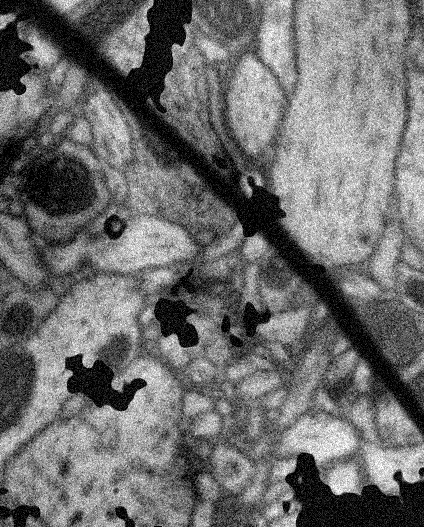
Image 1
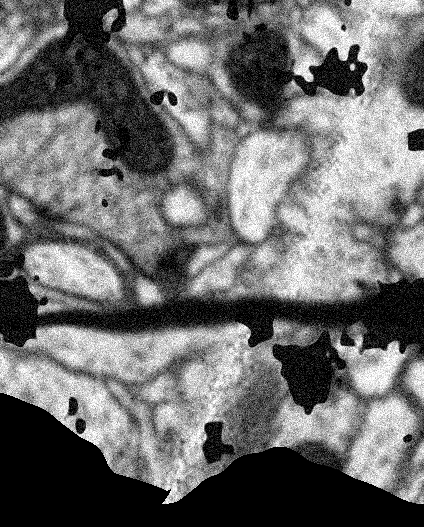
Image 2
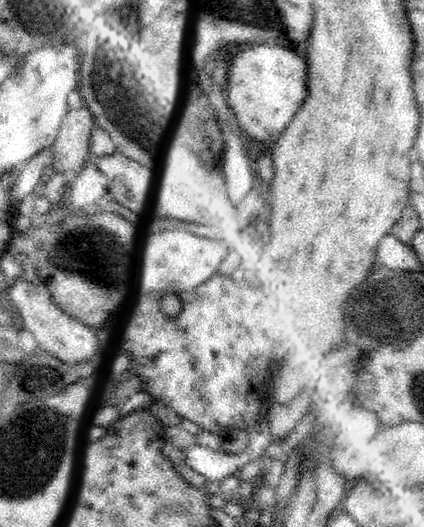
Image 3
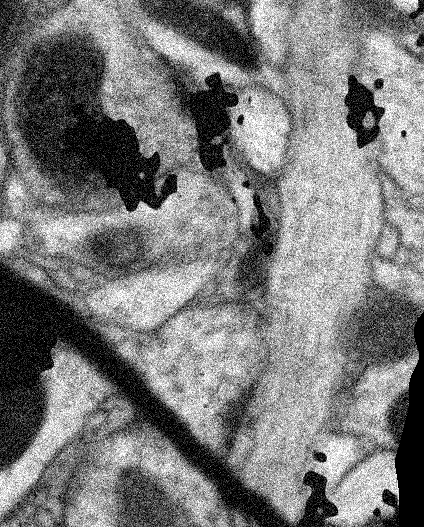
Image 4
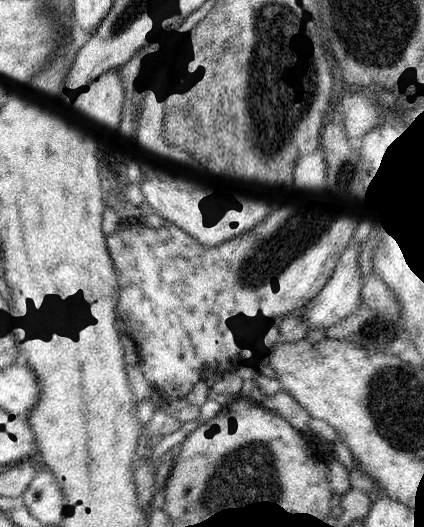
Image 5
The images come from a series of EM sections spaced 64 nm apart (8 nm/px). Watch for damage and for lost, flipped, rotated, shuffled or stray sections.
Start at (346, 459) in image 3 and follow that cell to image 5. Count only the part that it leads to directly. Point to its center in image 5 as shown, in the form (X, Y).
(13, 388)

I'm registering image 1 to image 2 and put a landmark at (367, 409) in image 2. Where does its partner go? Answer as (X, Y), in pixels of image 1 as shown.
(384, 441)

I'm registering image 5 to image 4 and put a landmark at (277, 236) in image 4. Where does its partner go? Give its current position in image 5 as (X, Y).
(98, 159)

